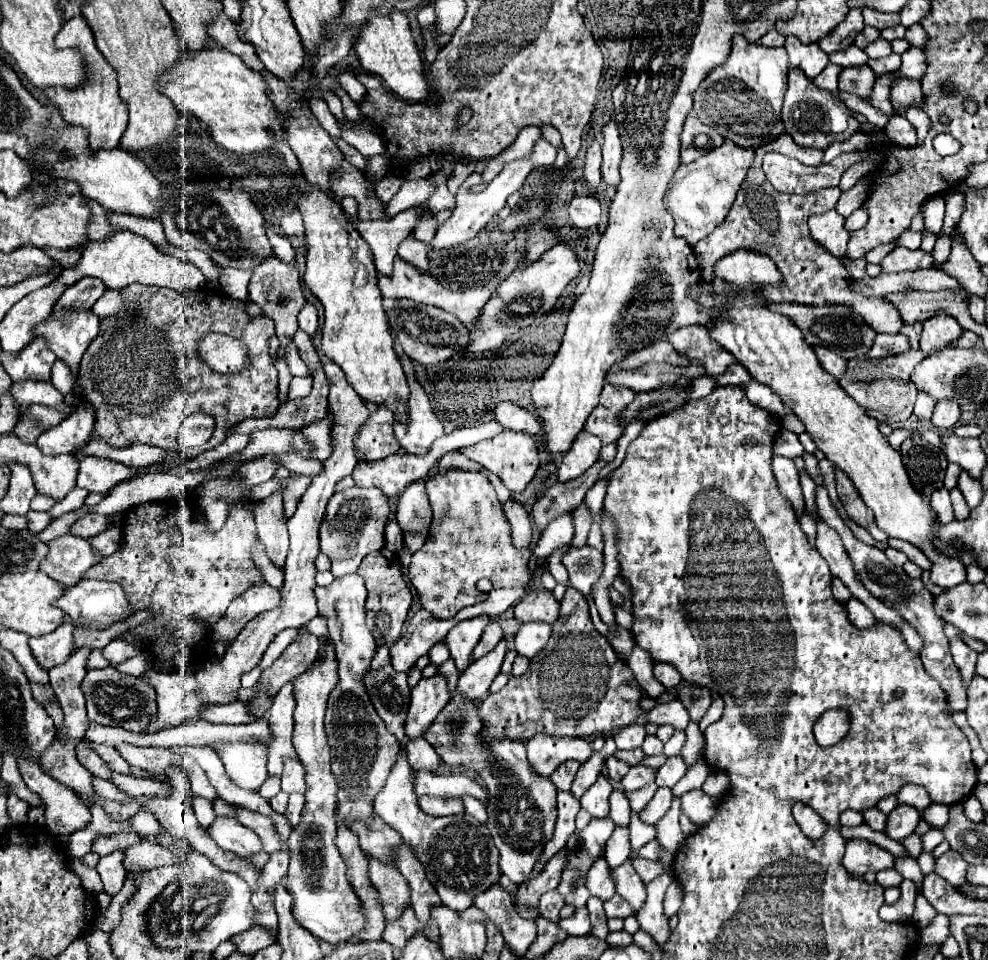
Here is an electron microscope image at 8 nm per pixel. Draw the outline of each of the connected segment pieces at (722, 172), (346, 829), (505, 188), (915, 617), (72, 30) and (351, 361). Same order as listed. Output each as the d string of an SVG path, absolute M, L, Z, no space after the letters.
M725 140L719 148L697 158L691 164L681 164L669 182L665 206L675 220L675 234L695 246L701 238L709 236L717 224L721 224L735 202L735 194L745 180L747 168L753 162L753 148L741 148L731 140Z
M359 574L343 576L333 580L329 586L315 588L315 598L319 606L319 614L327 618L329 624L329 640L335 648L337 664L339 664L339 682L333 688L325 712L325 732L331 746L331 772L337 780L339 792L339 808L337 808L337 850L347 864L347 878L355 888L357 896L363 902L367 928L355 938L357 942L379 940L385 930L385 916L381 912L381 902L377 900L377 890L369 884L367 876L367 856L359 846L357 834L351 830L351 824L357 820L371 820L373 818L373 800L377 792L385 786L385 780L397 760L397 752L401 750L401 742L391 736L375 712L367 688L361 682L365 672L371 668L371 660L377 652L377 642L371 630L365 624L365 580Z
M539 138L535 142L533 152L531 152L529 158L521 158L521 160L513 160L513 162L505 164L505 168L499 172L499 176L491 184L487 184L487 188L483 192L479 192L479 194L469 190L471 185L482 183L481 174L484 170L484 160L477 161L473 173L457 190L457 206L455 206L451 218L437 228L433 240L429 242L429 248L431 250L449 250L449 248L457 248L457 246L469 242L471 238L475 238L477 232L481 228L485 228L497 216L497 212L505 206L507 196L521 190L521 186L523 186L525 178L529 176L529 172L533 172L535 168L541 168L541 166L551 166L555 162L555 154L557 154L555 146L551 146L545 138Z
M817 486L817 514L821 516L821 520L831 526L833 530L837 530L837 534L841 536L843 544L845 544L845 550L849 554L849 558L853 560L853 566L857 570L857 576L859 580L863 582L863 586L875 596L879 598L881 602L885 602L887 606L893 606L893 610L905 618L909 624L913 624L913 628L917 630L917 634L923 638L923 648L921 648L921 662L925 666L925 670L929 672L929 676L933 676L943 690L963 690L963 680L961 680L961 674L959 670L955 668L953 664L953 658L951 658L951 652L949 652L949 640L943 632L943 626L945 626L945 620L941 620L941 616L937 616L935 608L933 608L933 600L935 596L925 588L923 580L915 580L915 578L909 578L903 568L895 566L889 562L889 558L885 556L883 550L879 548L873 548L869 544L863 544L861 540L857 540L853 536L853 532L849 530L849 526L841 520L841 516L837 514L833 502L829 500L827 496L827 490L823 486Z
M75 16L67 20L61 26L61 32L55 36L55 46L57 48L77 48L85 60L85 68L89 68L89 76L85 76L85 84L81 88L69 90L61 86L45 88L47 100L59 108L61 116L69 124L83 126L87 130L87 140L93 152L99 148L117 148L119 140L127 128L127 108L125 102L119 96L119 84L113 68L107 64L107 60L101 56L101 52L95 46L93 32L89 32L89 24L85 24L83 16Z
M301 168L293 172L293 178L293 200L303 216L307 242L307 268L303 282L325 308L325 322L321 330L323 352L329 360L343 368L347 382L363 400L387 404L405 422L409 386L401 362L393 350L393 336L381 306L383 296L377 286L377 272L373 268L369 246L361 240L355 226L347 220L341 204L329 192L309 184Z

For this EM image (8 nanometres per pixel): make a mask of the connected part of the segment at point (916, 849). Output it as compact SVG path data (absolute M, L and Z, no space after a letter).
M915 833L907 836L902 844L905 846L906 851L909 852L909 856L913 856L913 858L917 858L923 852L921 838Z

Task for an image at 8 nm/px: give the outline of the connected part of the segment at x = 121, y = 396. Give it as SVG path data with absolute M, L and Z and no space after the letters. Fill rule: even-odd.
M131 284L129 288L121 290L121 296L125 300L125 312L119 312L115 316L101 320L101 330L93 340L93 344L89 344L79 364L81 398L87 404L91 404L95 412L93 438L101 438L113 448L125 448L129 444L141 442L141 444L159 446L165 450L187 452L181 448L177 438L181 422L189 414L203 412L215 418L215 432L207 444L203 444L201 448L193 448L187 454L187 456L197 456L201 452L207 452L219 446L225 440L229 426L251 416L273 416L277 412L279 408L277 368L273 368L269 348L267 348L269 338L275 334L275 326L273 326L273 320L269 320L269 316L251 320L249 316L245 316L245 310L243 310L247 302L233 300L229 296L223 296L217 290L207 290L207 288L181 294L169 288ZM209 332L221 332L221 334L239 338L249 350L249 368L245 368L245 372L233 372L233 376L221 376L221 372L213 372L213 368L205 368L205 364L201 364L197 356L189 356L189 346L195 346Z

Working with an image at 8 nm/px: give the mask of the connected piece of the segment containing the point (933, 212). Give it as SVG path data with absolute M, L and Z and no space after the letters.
M941 196L929 198L923 206L921 206L921 214L923 214L923 232L933 232L937 234L943 226L943 214L945 214L945 202Z

